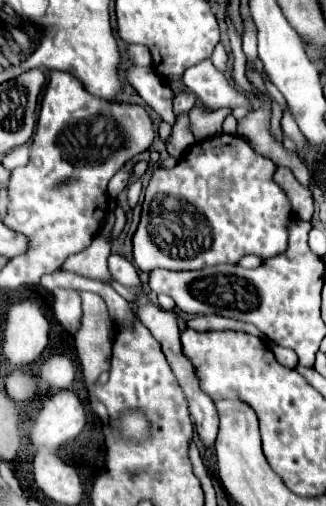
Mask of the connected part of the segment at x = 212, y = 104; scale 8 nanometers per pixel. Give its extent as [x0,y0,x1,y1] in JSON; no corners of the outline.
[182,58,252,112]

